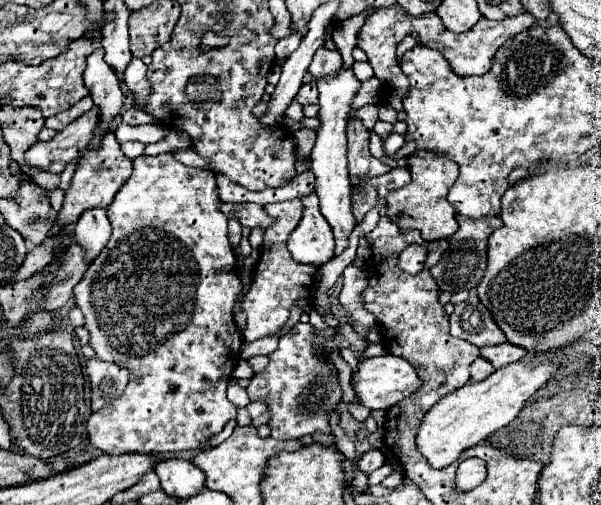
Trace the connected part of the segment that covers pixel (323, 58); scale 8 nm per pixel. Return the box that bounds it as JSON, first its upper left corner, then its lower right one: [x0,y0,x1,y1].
[309,48,343,76]

